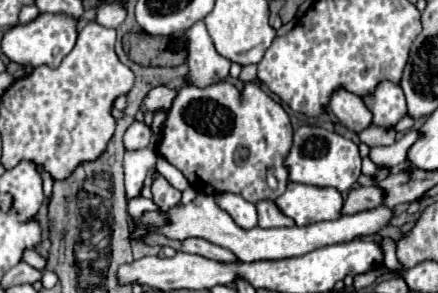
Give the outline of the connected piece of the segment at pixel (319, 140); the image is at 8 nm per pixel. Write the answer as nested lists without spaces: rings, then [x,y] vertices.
[[[300,126],[294,130],[294,142],[284,160],[284,166],[288,168],[290,182],[318,188],[336,188],[344,194],[356,184],[360,176],[360,160],[362,158],[358,154],[358,146],[352,140],[318,126]]]

